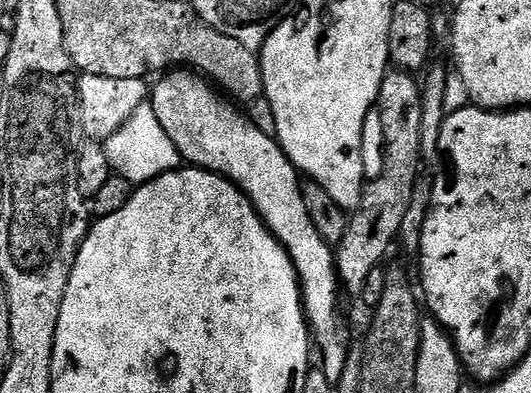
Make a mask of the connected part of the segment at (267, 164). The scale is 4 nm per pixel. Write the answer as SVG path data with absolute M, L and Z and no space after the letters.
M169 71L158 81L161 82L151 89L151 104L159 124L163 126L163 131L167 131L171 143L175 143L182 162L227 178L256 207L259 216L265 220L266 227L285 248L287 255L293 260L293 266L297 268L297 279L301 282L301 300L305 306L305 319L316 348L318 345L325 352L319 361L320 368L326 371L340 370L349 358L351 342L345 334L345 325L341 322L341 309L337 306L339 278L335 249L325 242L319 231L315 231L315 223L311 223L311 215L307 215L307 203L303 199L301 190L303 181L296 167L289 162L289 156L281 150L280 145L270 134L268 137L259 126L249 125L248 119L237 110L240 108L232 100L222 96L204 76L193 71Z

